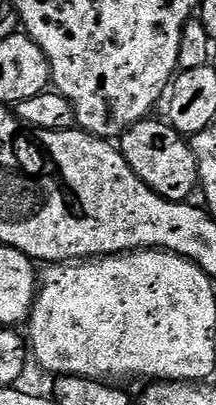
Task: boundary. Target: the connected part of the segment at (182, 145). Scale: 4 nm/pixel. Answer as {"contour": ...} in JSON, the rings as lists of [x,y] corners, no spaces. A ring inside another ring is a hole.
{"contour":[[[163,119],[139,120],[119,137],[118,147],[126,162],[150,186],[167,200],[187,201],[192,191],[200,188],[200,170],[191,143],[180,135],[180,131]]]}

